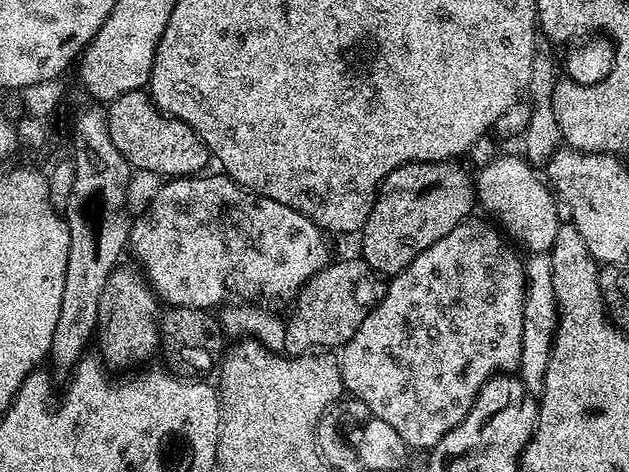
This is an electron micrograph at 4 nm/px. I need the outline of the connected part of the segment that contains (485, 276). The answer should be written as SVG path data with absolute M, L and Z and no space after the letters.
M467 220L452 228L448 236L436 240L432 248L424 248L424 252L420 252L420 256L416 256L416 260L412 260L408 268L404 268L389 279L384 300L380 300L375 310L368 312L364 324L356 328L356 336L352 336L352 340L348 340L346 345L341 347L342 358L337 359L345 393L350 394L351 399L363 402L373 417L384 420L384 424L392 424L392 428L400 432L400 436L410 448L414 446L432 448L440 440L444 440L444 436L448 436L448 432L452 432L452 428L456 428L456 424L460 424L460 420L468 416L472 404L477 400L478 393L484 388L487 380L499 372L517 371L520 364L521 329L526 296L525 265L522 258L518 259L517 252L513 250L515 247L489 221L486 221L487 223L474 221Z

